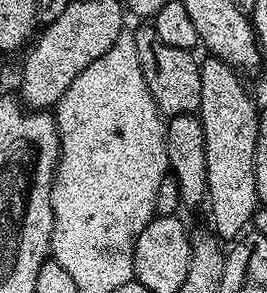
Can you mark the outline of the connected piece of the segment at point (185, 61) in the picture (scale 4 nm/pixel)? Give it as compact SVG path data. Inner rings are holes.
M140 25L140 28L135 28L134 34L138 45L138 65L142 65L142 77L146 77L146 89L150 89L150 97L154 97L161 116L171 117L199 112L202 101L202 77L200 63L195 59L195 54L186 49L174 49L174 45L166 45L166 41L158 37L155 26L152 25Z

